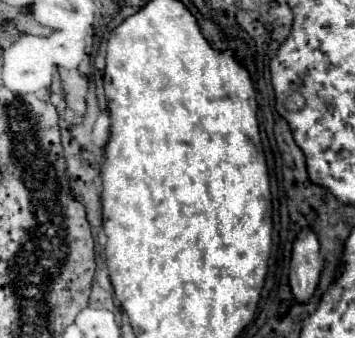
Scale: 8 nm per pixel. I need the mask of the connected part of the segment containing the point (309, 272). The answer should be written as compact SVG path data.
M302 229L294 241L290 261L290 289L298 303L308 303L318 287L322 273L320 243L312 229Z

